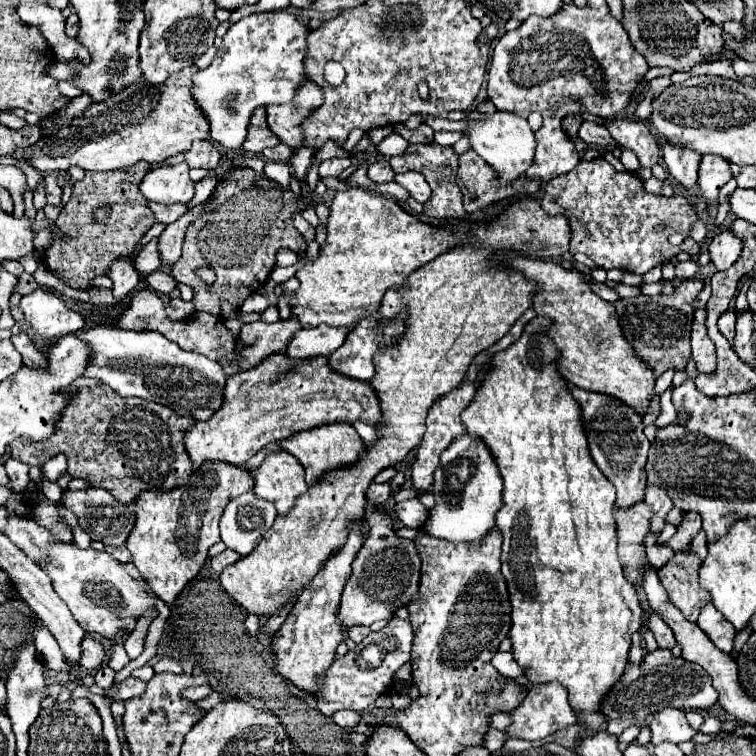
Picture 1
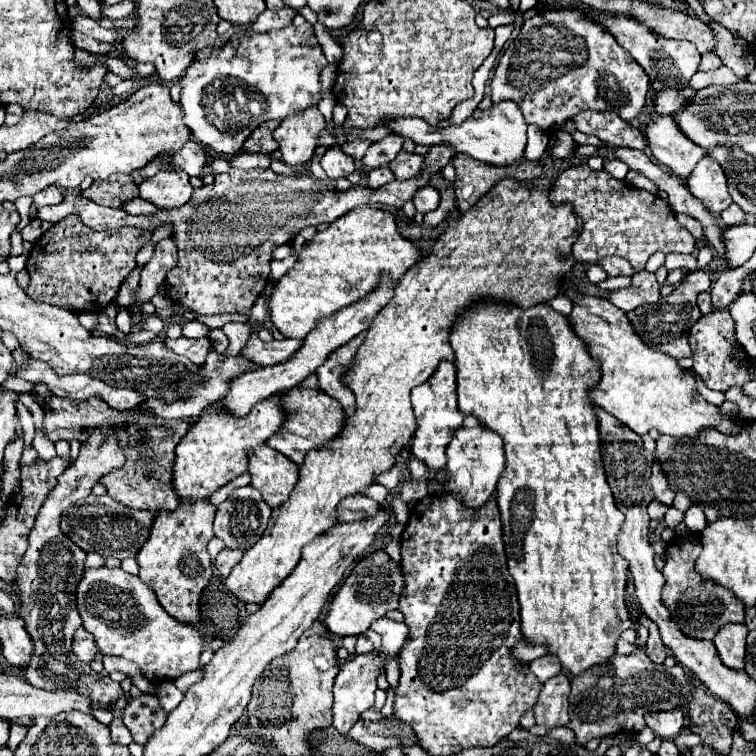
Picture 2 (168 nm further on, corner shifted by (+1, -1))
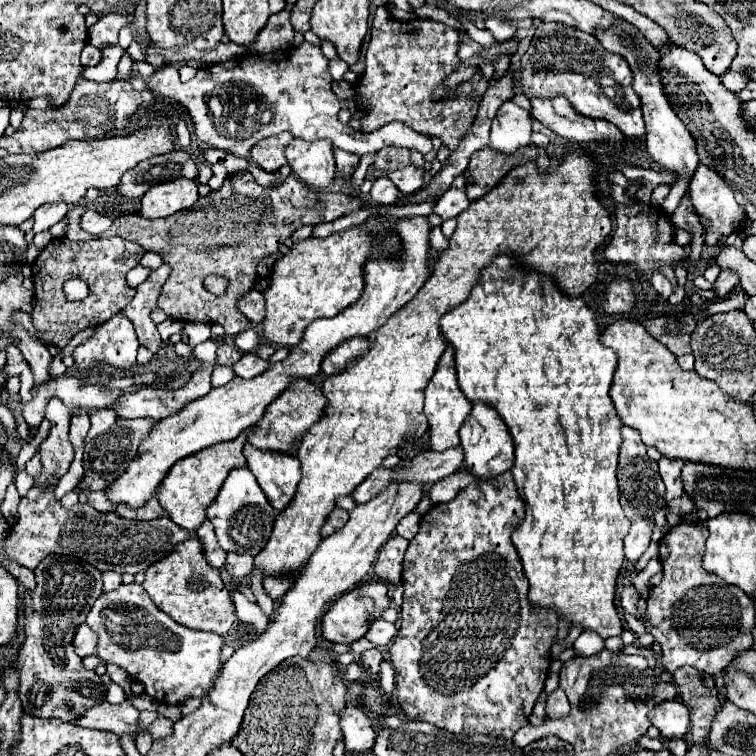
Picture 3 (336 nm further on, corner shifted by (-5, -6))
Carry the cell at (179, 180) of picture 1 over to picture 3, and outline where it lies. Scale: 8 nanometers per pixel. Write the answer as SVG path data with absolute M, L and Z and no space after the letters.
M177 178L151 186L141 198L141 216L147 218L167 218L179 210L191 208L197 202L197 184L187 178Z

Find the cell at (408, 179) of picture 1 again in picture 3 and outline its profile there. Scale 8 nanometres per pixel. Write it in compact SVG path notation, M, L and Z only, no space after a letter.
M459 174L455 178L455 184L437 200L435 214L439 214L443 220L449 220L449 218L457 218L463 210L467 210L471 202L465 194L465 186L467 186L467 178L465 174Z

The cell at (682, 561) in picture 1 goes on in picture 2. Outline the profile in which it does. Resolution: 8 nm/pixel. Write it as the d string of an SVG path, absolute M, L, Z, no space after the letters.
M687 533L683 539L669 543L667 553L665 553L665 567L663 567L663 577L665 577L665 587L663 587L663 603L673 615L673 621L679 625L679 629L697 639L713 639L715 633L729 621L733 623L743 623L745 607L741 601L727 589L715 585L711 579L705 579L695 573L695 559L701 553L701 543L695 533Z

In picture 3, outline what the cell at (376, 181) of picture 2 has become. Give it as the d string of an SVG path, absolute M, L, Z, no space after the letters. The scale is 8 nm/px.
M377 178L373 188L371 188L371 200L379 202L379 204L393 204L399 198L399 190L395 188L395 184L391 184L391 180L387 178Z

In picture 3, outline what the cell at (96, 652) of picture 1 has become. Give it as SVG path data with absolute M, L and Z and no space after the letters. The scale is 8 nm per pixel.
M81 624L79 630L75 630L75 636L73 636L73 648L75 648L75 654L77 656L89 656L95 652L95 646L97 646L97 636L95 632L87 626L87 624Z

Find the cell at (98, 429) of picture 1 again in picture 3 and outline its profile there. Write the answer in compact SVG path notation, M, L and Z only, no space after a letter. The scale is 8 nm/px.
M153 496L143 508L139 508L139 510L129 510L129 508L125 508L125 506L119 506L119 508L117 508L117 514L119 514L121 518L129 518L129 520L155 520L155 518L161 518L161 516L165 514L165 510L161 508L157 496Z

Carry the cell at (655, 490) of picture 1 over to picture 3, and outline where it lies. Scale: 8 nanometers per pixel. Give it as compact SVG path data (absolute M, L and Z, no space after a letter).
M665 456L659 460L659 474L667 486L667 492L665 492L667 502L683 494L681 470L683 470L683 462L679 462L679 460L669 460Z

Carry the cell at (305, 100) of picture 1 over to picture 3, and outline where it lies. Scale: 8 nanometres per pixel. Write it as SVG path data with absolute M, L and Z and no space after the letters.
M295 138L285 148L287 162L297 174L301 182L307 186L325 190L335 180L335 158L333 158L333 144L327 140L305 142Z

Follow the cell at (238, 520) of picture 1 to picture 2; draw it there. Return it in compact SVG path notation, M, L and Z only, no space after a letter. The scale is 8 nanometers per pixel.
M251 485L235 489L229 497L235 499L229 499L229 509L217 511L213 531L229 549L247 551L267 529L271 507Z

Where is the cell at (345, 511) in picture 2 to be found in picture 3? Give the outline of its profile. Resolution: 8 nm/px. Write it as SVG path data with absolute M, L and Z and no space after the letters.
M333 510L329 516L327 516L327 520L325 520L325 524L323 524L323 528L321 528L321 540L325 540L331 532L337 532L343 524L347 524L347 520L349 520L349 512L347 510Z

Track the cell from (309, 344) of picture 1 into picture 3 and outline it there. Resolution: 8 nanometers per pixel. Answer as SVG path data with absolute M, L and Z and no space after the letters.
M251 352L251 354L243 354L241 360L235 362L231 368L233 368L233 374L235 374L235 376L249 380L249 378L255 378L255 376L259 376L261 372L265 372L267 366L269 366L267 360L261 360L261 358L257 358L257 356Z

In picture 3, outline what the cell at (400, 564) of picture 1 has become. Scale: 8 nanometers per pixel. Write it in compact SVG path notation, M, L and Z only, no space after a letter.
M367 582L363 586L357 586L353 588L351 592L339 596L333 606L323 614L321 618L321 634L325 640L329 642L339 642L339 644L351 644L355 640L359 640L369 624L381 616L381 612L385 608L389 608L391 600L387 596L387 586L383 582Z

